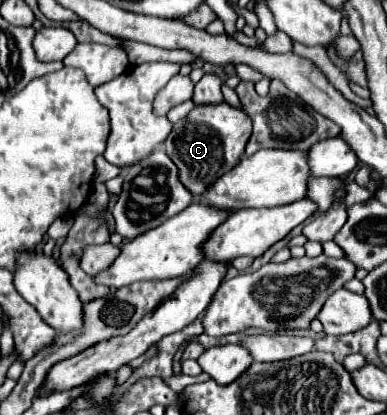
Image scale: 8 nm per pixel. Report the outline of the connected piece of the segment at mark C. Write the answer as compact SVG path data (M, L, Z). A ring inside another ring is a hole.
M227 102L215 104L215 106L195 106L181 124L173 126L171 134L165 140L165 152L179 168L181 184L193 196L201 196L201 192L205 192L205 188L209 188L209 184L213 184L213 180L221 178L225 172L229 172L237 166L237 162L241 160L241 156L245 152L245 144L247 144L249 136L251 136L251 120L241 108L233 108Z

